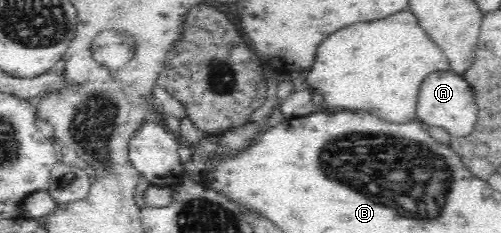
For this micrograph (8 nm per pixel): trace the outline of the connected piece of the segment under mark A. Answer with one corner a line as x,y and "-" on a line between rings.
445,70
431,73
421,82
418,91
414,119
423,126
443,127
449,135
465,137
469,135
477,121
477,104
470,85
453,71

